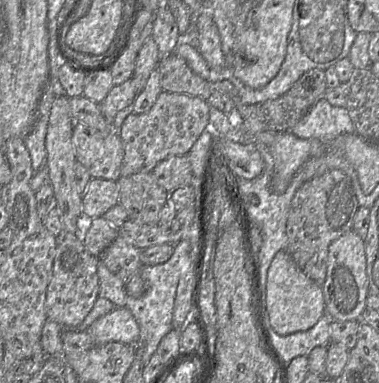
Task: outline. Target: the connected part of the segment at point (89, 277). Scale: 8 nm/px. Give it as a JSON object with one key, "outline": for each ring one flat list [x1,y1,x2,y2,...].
{"outline":[[62,234,58,237,52,278,46,290,45,310,49,319,64,329,74,329,84,320,99,297,98,263,99,257,88,252,79,235]]}

